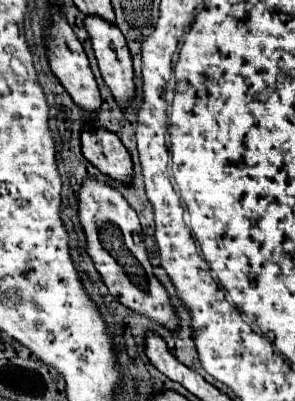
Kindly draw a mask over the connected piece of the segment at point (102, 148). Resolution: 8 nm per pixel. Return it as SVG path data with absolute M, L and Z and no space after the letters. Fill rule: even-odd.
M85 128L81 134L83 156L105 176L129 186L133 182L131 154L123 142L105 128Z

